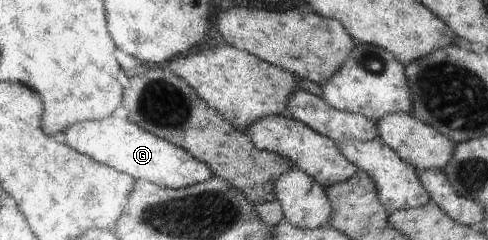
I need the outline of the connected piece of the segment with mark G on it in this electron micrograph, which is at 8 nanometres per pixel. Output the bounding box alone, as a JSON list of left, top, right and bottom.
[64,119,213,189]

